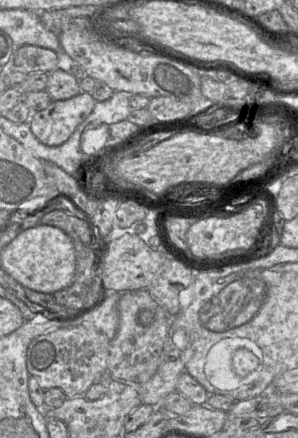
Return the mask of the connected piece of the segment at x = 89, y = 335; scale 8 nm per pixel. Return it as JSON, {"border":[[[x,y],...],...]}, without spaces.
{"border":[[[93,325],[65,327],[34,338],[27,348],[26,366],[30,376],[37,379],[44,390],[60,388],[67,398],[84,396],[86,391],[106,373],[110,341],[107,336]]]}

